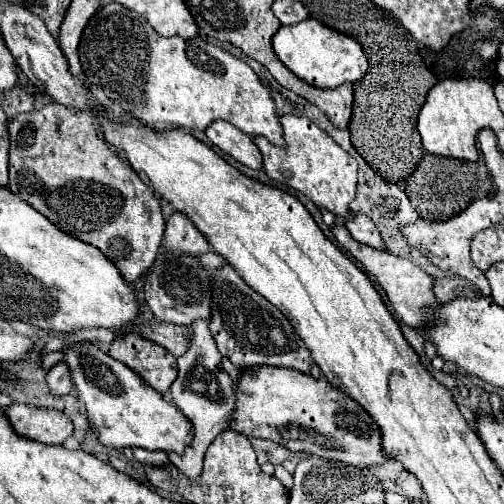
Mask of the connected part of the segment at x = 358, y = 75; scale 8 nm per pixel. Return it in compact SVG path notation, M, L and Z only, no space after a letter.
M306 19L296 25L280 27L272 37L276 57L302 81L318 89L336 89L342 83L356 83L364 77L368 63L362 47L348 35L342 35L330 27L324 27L316 19Z

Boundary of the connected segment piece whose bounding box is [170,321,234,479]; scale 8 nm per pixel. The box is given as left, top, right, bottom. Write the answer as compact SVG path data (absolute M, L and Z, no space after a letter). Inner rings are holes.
M194 321L190 325L192 337L190 337L190 347L186 349L184 355L178 357L178 377L170 387L170 395L178 409L190 419L194 425L194 439L192 443L184 449L182 455L170 453L170 461L180 467L182 473L186 473L190 479L198 477L202 469L202 457L212 443L212 439L226 429L226 423L232 417L234 411L234 393L232 393L232 379L228 373L222 369L220 361L222 355L214 343L214 337L210 335L208 321Z

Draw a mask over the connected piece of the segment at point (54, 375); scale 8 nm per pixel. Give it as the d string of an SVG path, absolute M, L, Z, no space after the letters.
M56 363L48 373L46 373L46 385L54 397L68 395L72 391L72 381L68 367L64 363Z

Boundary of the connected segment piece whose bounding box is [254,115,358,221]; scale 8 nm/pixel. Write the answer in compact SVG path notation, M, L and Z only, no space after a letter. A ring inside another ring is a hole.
M282 115L280 123L286 141L284 147L276 147L264 137L254 137L254 143L262 153L262 167L266 175L304 193L316 207L332 211L340 221L350 219L352 213L348 211L348 205L356 195L356 159L306 117Z

